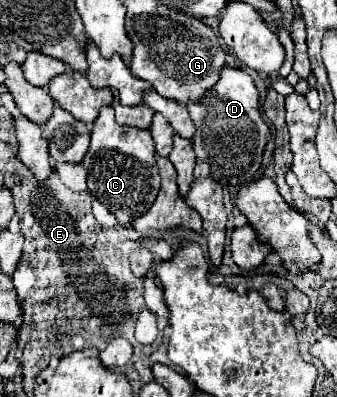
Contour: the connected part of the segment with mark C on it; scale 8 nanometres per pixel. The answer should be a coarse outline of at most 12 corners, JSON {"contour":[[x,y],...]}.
{"contour":[[103,107],[83,159],[89,193],[121,225],[161,177],[147,129]]}

